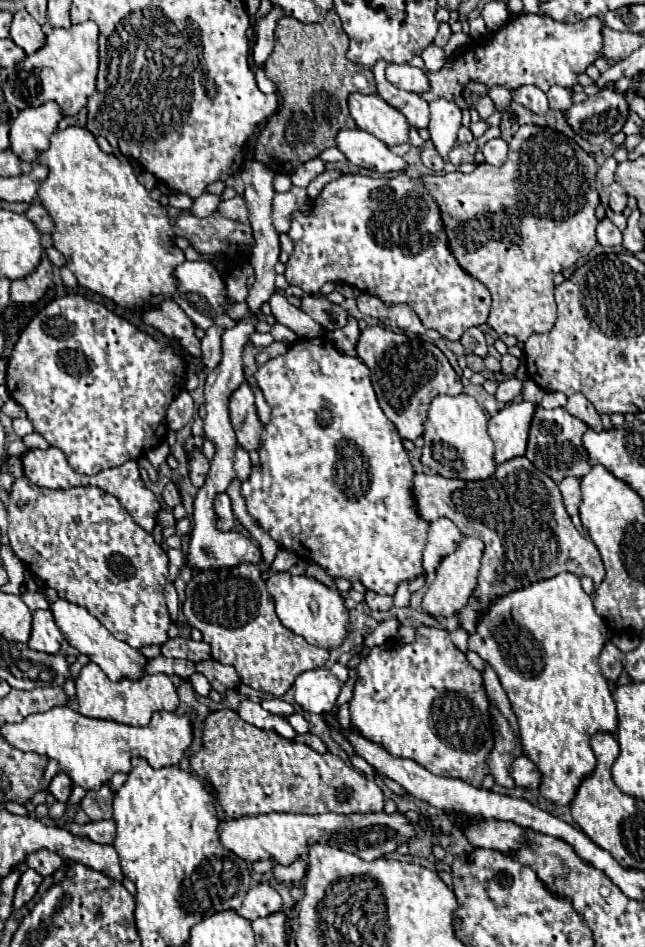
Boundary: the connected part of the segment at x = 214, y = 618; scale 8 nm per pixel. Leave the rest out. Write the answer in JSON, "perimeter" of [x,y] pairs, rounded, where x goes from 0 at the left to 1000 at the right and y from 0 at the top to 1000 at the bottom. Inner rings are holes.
{"perimeter":[[[397,596],[304,604],[288,617],[282,646],[291,659],[313,667],[313,676],[326,680],[335,699],[363,703],[375,722],[431,737],[453,727],[465,710],[502,703],[512,693],[512,686],[484,682],[437,661]]]}

